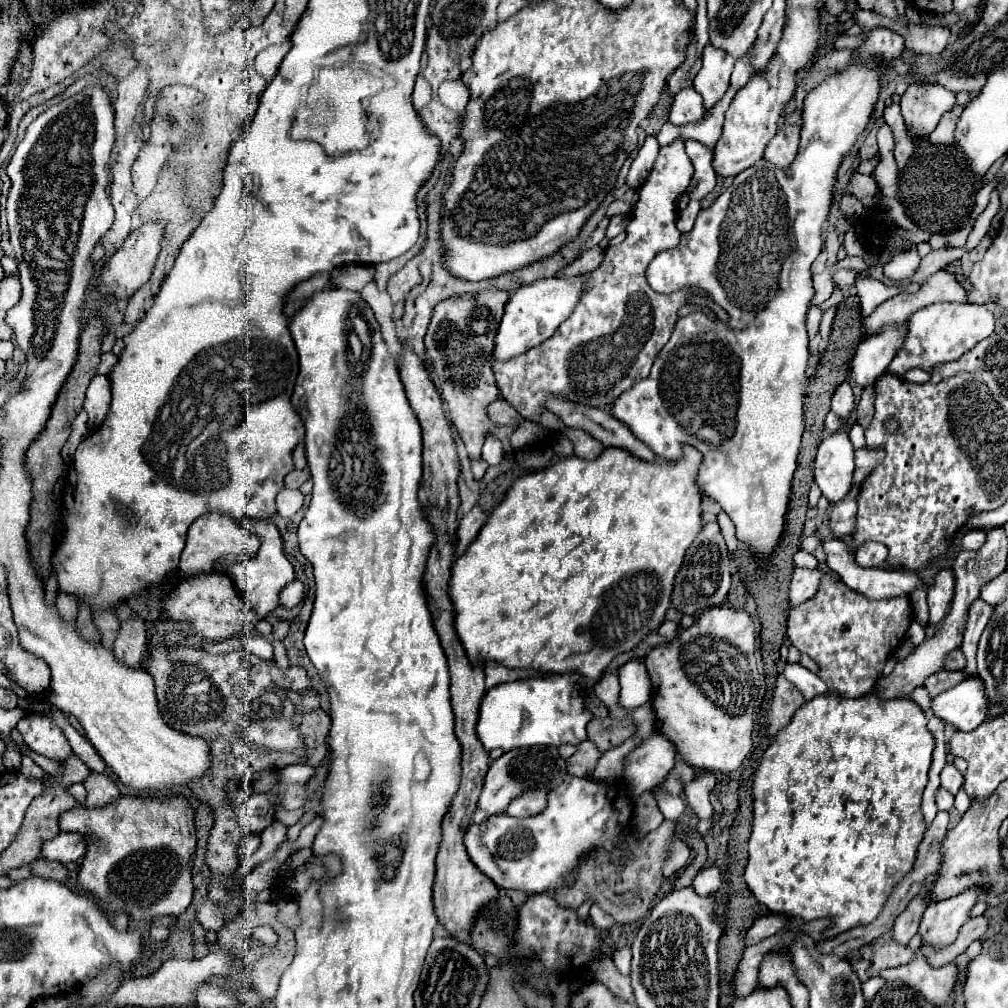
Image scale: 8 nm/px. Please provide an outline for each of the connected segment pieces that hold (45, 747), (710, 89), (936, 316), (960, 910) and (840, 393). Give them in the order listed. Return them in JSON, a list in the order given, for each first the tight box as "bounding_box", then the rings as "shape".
[{"bounding_box":[16,714,72,762],"shape":[[[30,714],[16,724],[16,730],[22,734],[26,746],[36,754],[52,758],[56,762],[64,762],[72,756],[68,738],[48,714]]]},{"bounding_box":[694,44,736,110],"shape":[[[710,44],[704,48],[704,66],[694,78],[694,88],[696,92],[702,94],[706,110],[710,110],[716,102],[720,102],[724,92],[728,90],[734,62],[736,60],[724,50],[718,50]]]},{"bounding_box":[888,302,996,376],"shape":[[[940,302],[930,304],[928,308],[918,310],[908,320],[908,336],[902,350],[894,356],[888,370],[890,374],[904,376],[910,368],[922,368],[926,372],[932,370],[934,364],[958,360],[964,352],[974,348],[976,342],[992,336],[996,332],[996,318],[994,314],[980,304],[956,304],[956,302]]]},{"bounding_box":[918,886,982,948],"shape":[[[974,886],[954,898],[930,904],[926,908],[920,928],[918,928],[922,946],[928,944],[932,948],[944,948],[948,944],[952,944],[958,936],[960,926],[964,922],[968,922],[968,912],[976,904],[980,892],[982,890],[978,886]]]},{"bounding_box":[832,382,854,420],"shape":[[[842,382],[834,396],[832,396],[832,410],[842,418],[848,420],[854,410],[854,396],[852,396],[852,386],[848,382]]]}]

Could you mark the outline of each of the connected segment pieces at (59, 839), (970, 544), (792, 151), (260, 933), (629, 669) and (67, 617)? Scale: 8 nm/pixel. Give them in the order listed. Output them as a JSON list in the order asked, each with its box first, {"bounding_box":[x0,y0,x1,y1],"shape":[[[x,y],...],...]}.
[{"bounding_box":[40,832,88,864],"shape":[[[60,832],[58,836],[54,836],[52,840],[46,840],[42,844],[40,858],[68,864],[68,862],[74,862],[74,860],[82,858],[86,854],[86,846],[88,844],[86,844],[86,838],[84,836]]]},{"bounding_box":[960,530,986,550],"shape":[[[968,530],[962,538],[960,538],[960,544],[962,544],[962,550],[976,550],[984,544],[986,540],[986,532],[984,530]]]},{"bounding_box":[764,124,800,168],"shape":[[[782,124],[776,136],[770,140],[764,158],[776,164],[778,168],[788,168],[798,154],[798,140],[800,140],[800,126]]]},{"bounding_box":[254,926,278,946],"shape":[[[258,926],[258,928],[254,928],[254,938],[260,942],[260,944],[264,944],[264,946],[276,946],[276,942],[278,942],[278,934],[274,932],[274,928],[272,926]]]},{"bounding_box":[618,660,650,710],"shape":[[[630,660],[620,670],[620,696],[618,704],[624,710],[634,710],[650,698],[650,676],[642,660]]]},{"bounding_box":[56,592,78,623],"shape":[[[58,592],[56,606],[66,623],[72,623],[77,618],[78,603],[74,595]]]}]

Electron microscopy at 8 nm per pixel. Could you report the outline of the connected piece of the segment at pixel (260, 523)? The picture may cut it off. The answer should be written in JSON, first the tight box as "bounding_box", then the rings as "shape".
{"bounding_box":[226,516,294,618],"shape":[[[244,516],[238,522],[246,530],[254,532],[260,538],[262,546],[254,558],[248,558],[228,566],[226,574],[232,578],[236,589],[241,593],[244,601],[254,608],[254,612],[260,618],[266,618],[278,606],[280,590],[294,580],[294,566],[282,552],[282,538],[280,538],[280,532],[272,520],[252,520],[252,518]]]}

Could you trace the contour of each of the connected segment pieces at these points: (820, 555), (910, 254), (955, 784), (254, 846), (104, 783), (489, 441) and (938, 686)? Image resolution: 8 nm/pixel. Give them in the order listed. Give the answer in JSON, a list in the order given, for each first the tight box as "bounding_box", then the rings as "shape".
[{"bounding_box":[800,536,826,562],"shape":[[[816,536],[802,538],[802,542],[800,542],[800,550],[814,554],[814,556],[818,558],[818,562],[826,562],[826,554],[824,554],[824,550],[822,550],[822,540],[816,538]]]},{"bounding_box":[884,246,920,282],"shape":[[[912,246],[908,252],[894,254],[888,264],[884,264],[884,276],[892,282],[906,282],[918,268],[920,258],[916,254],[916,246]]]},{"bounding_box":[940,764,964,794],"shape":[[[952,764],[944,766],[944,770],[940,774],[940,780],[942,780],[942,788],[946,788],[950,794],[956,794],[964,784],[964,776]]]},{"bounding_box":[237,834,260,860],"shape":[[[249,834],[244,836],[242,840],[240,840],[239,847],[237,849],[237,856],[240,860],[244,856],[253,855],[260,847],[260,837],[256,834]]]},{"bounding_box":[84,772,120,808],"shape":[[[90,772],[84,786],[86,786],[86,792],[88,792],[86,808],[104,808],[104,806],[108,806],[108,804],[112,804],[114,800],[120,798],[120,790],[104,774]]]},{"bounding_box":[482,436,502,466],"shape":[[[486,436],[486,442],[482,446],[482,458],[490,464],[490,466],[498,466],[502,462],[502,442],[496,440],[494,436]]]},{"bounding_box":[924,670,970,698],"shape":[[[940,670],[940,672],[932,674],[932,676],[928,676],[928,680],[926,680],[924,686],[926,686],[928,694],[934,698],[934,696],[938,696],[938,694],[944,692],[944,690],[954,688],[956,684],[960,684],[960,682],[966,680],[966,678],[970,678],[970,674],[966,674],[966,672],[948,672],[948,670]]]}]

